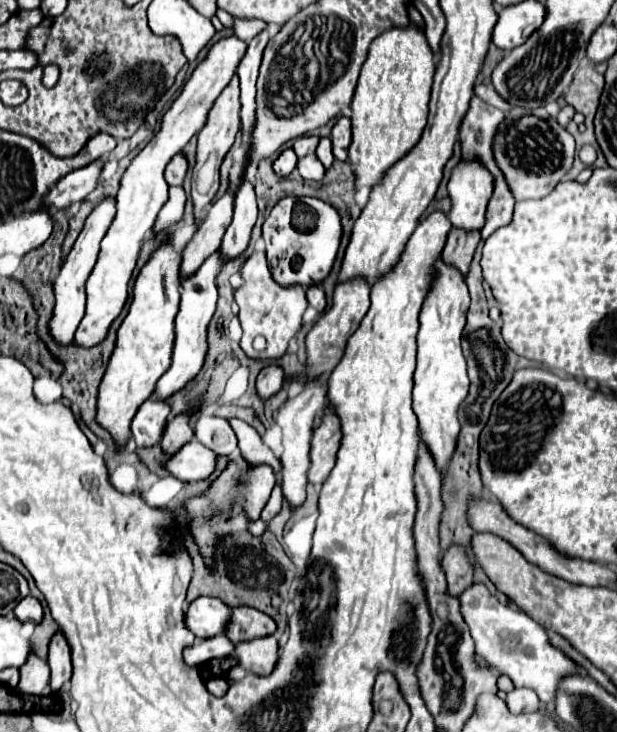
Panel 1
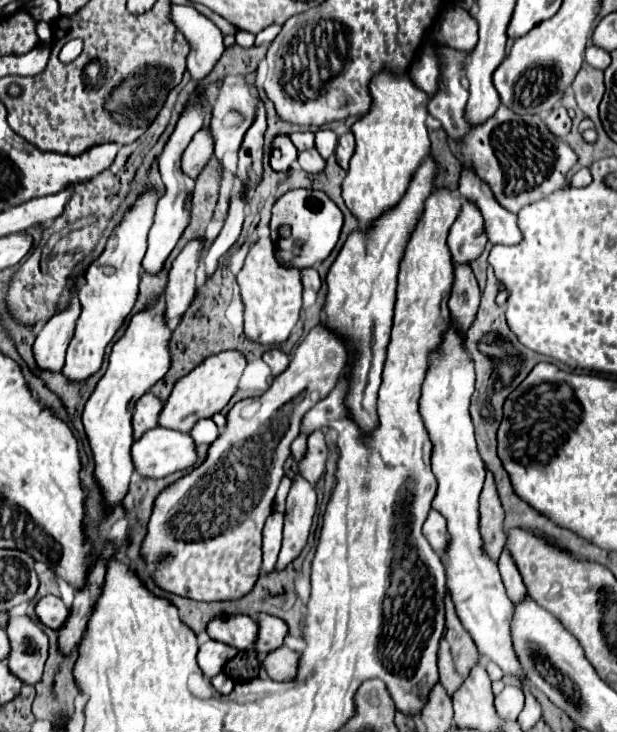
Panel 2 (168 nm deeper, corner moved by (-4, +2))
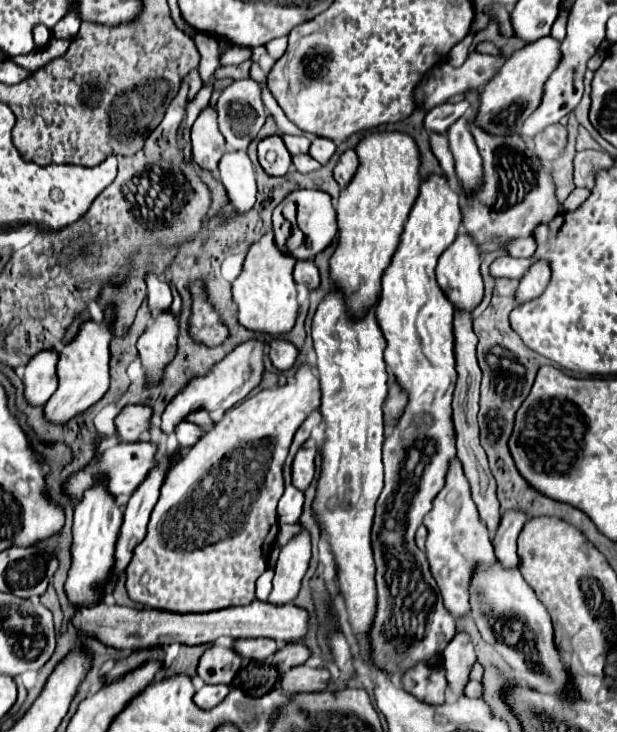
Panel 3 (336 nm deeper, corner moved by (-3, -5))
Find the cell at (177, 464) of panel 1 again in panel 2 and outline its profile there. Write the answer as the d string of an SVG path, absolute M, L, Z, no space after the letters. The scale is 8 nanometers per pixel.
M156 426L134 442L132 460L142 476L164 478L168 474L194 468L198 452L190 434Z

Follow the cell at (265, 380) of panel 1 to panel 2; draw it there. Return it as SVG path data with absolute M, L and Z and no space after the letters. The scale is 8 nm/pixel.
M268 350L264 354L264 362L270 366L272 376L278 376L280 372L284 372L288 368L288 356L280 350Z

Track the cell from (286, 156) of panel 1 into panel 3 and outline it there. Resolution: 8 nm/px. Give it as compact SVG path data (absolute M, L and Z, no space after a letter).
M271 135L271 137L261 139L257 153L259 153L259 163L267 175L281 177L291 167L291 155L289 155L285 143L281 143L279 135Z

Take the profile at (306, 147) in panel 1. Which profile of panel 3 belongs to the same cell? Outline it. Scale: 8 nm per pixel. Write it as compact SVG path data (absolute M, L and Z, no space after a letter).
M281 135L281 139L283 139L283 143L285 143L285 147L287 147L287 151L291 155L307 153L309 145L311 145L311 141L307 137L303 137L303 135Z

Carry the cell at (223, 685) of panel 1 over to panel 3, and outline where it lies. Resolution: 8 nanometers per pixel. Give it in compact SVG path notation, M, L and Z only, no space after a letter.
M203 685L193 695L193 701L199 709L213 709L227 697L227 693L229 693L229 687L225 687L225 685Z

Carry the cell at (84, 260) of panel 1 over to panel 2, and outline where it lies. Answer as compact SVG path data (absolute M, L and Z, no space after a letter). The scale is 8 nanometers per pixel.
M78 284L70 288L70 304L54 314L38 332L38 338L34 342L34 354L40 368L46 370L60 370L64 366L66 348L74 336L74 324L82 312L80 300L78 300Z

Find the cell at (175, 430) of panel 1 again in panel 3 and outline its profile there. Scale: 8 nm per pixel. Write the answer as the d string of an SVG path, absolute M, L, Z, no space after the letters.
M249 339L241 345L237 345L221 363L217 363L217 367L213 367L213 371L209 371L209 375L193 379L193 383L189 383L189 387L185 387L185 391L181 391L181 395L177 395L177 399L173 403L169 403L169 407L165 409L161 431L165 435L173 433L175 425L181 423L185 419L185 415L195 411L195 409L227 411L235 403L243 401L261 383L261 377L263 377L263 371L265 371L263 369L263 351L265 351L263 341Z

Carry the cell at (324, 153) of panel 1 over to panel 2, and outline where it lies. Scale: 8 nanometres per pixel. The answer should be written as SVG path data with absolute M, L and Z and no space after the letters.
M324 128L316 132L316 150L320 152L320 156L326 160L334 150L336 150L336 142L338 142L338 134Z

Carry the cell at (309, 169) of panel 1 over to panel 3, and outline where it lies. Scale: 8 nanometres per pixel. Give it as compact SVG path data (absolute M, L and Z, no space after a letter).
M295 155L293 157L293 165L299 173L309 173L309 171L315 171L317 167L321 167L311 155Z

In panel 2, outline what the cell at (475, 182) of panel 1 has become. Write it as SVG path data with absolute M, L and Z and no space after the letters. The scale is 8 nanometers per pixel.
M462 198L462 210L448 234L448 248L452 252L452 262L470 264L476 260L488 238L484 232L484 218L478 206L466 198Z

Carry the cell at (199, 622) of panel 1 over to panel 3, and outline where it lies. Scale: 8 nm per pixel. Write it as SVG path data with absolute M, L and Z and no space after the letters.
M237 639L235 651L251 661L267 661L277 653L279 645L273 639Z

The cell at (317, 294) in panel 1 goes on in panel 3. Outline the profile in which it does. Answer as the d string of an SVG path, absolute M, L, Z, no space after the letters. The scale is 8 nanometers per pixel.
M313 259L297 261L297 263L295 263L295 269L293 269L293 277L295 277L297 283L307 285L309 289L319 287L319 271L317 271Z

